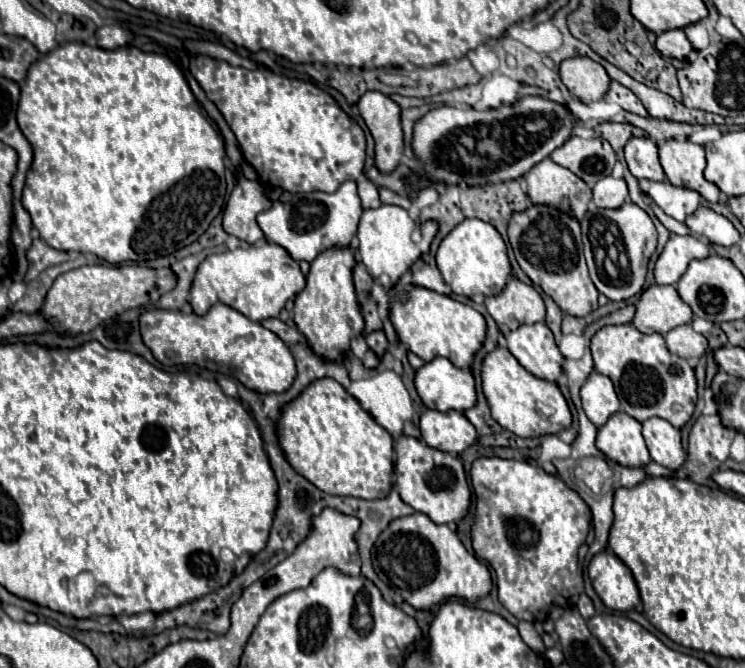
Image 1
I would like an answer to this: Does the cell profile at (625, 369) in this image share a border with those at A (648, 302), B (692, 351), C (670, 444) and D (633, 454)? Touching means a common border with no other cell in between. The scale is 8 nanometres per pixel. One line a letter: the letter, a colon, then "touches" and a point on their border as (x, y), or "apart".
A: touches (645, 333)
B: touches (672, 352)
C: touches (662, 419)
D: touches (631, 416)

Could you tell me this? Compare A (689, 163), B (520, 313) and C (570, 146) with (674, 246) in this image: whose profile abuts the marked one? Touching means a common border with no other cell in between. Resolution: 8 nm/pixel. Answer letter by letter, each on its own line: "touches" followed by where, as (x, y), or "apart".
A: apart
B: apart
C: apart

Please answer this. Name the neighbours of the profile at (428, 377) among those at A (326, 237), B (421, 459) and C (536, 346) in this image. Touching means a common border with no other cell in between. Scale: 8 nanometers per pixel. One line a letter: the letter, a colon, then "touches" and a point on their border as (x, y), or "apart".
A: apart
B: apart
C: apart

